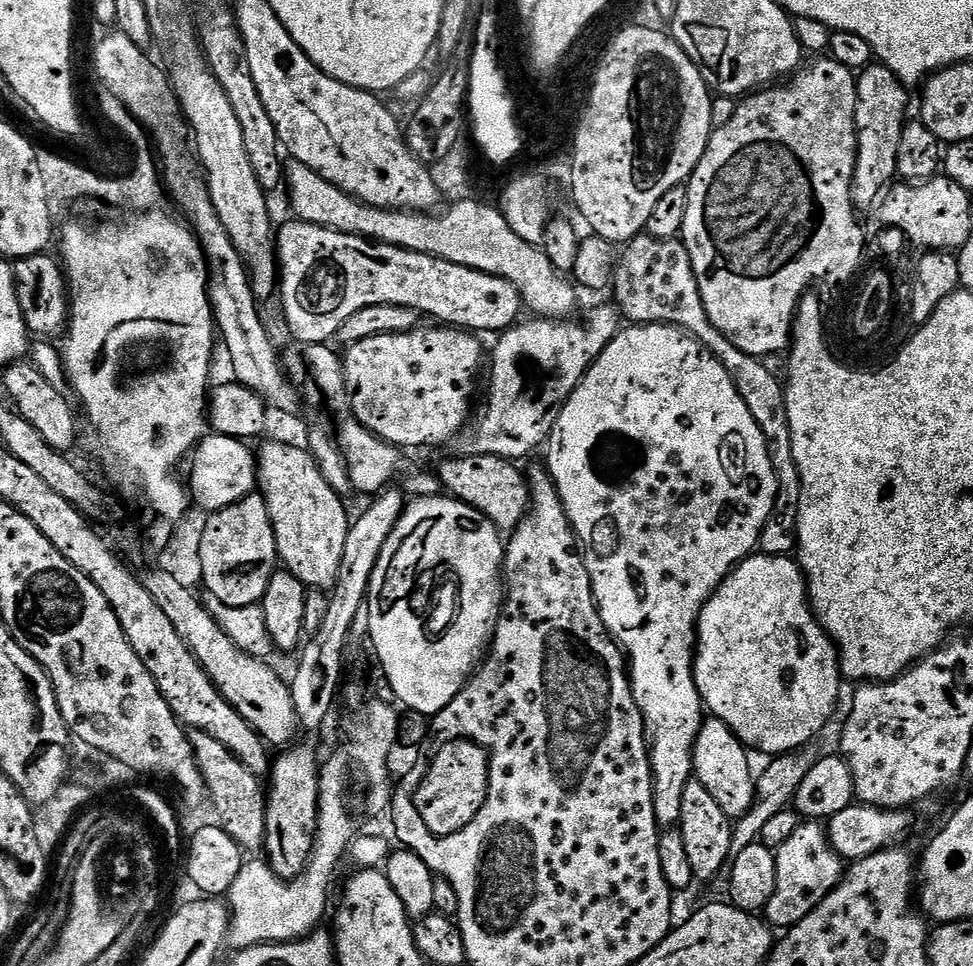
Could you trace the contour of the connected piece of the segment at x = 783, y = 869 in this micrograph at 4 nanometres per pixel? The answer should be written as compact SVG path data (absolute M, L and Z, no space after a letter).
M804 822L775 849L778 878L774 894L765 906L763 915L767 923L776 930L792 928L806 914L810 914L834 889L846 871L846 864L828 842L828 829L816 822Z

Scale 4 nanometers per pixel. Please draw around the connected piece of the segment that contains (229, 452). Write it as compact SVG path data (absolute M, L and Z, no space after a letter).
M209 434L191 453L192 488L190 484L190 496L193 501L198 500L206 512L228 508L239 500L247 499L257 489L257 457L247 446L249 445L239 438Z

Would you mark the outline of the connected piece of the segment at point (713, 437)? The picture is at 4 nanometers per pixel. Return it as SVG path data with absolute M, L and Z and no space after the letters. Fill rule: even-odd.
M632 324L616 333L615 338L602 350L602 354L594 361L583 380L571 389L569 398L560 408L558 422L548 437L548 472L560 500L564 503L564 513L568 515L568 523L576 533L583 549L584 565L590 574L592 593L596 599L596 608L609 636L620 645L625 657L626 667L630 673L632 693L640 713L644 716L647 735L650 737L650 755L652 757L652 797L654 798L654 814L657 825L668 830L679 825L682 804L682 790L688 781L693 779L692 751L700 733L700 727L706 719L704 701L694 678L694 649L696 646L696 622L704 603L712 597L716 587L728 577L729 572L757 551L762 526L772 513L776 501L776 475L770 462L770 454L766 450L766 442L762 438L762 430L758 430L758 422L750 418L750 410L746 410L746 402L742 402L742 394L732 381L732 375L722 366L717 356L712 355L691 332L677 328L674 324ZM612 468L640 468L640 472L615 472Z

